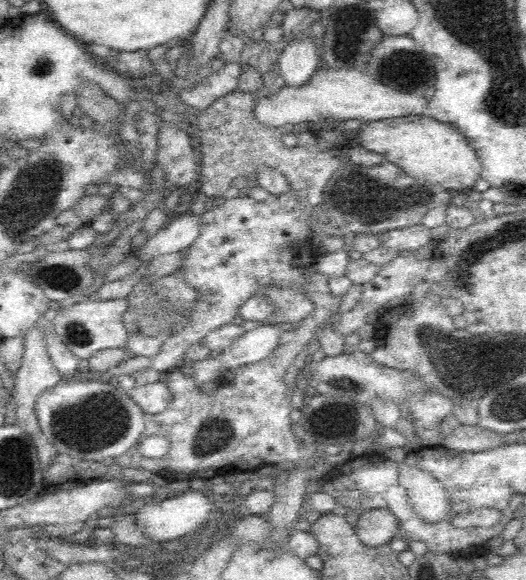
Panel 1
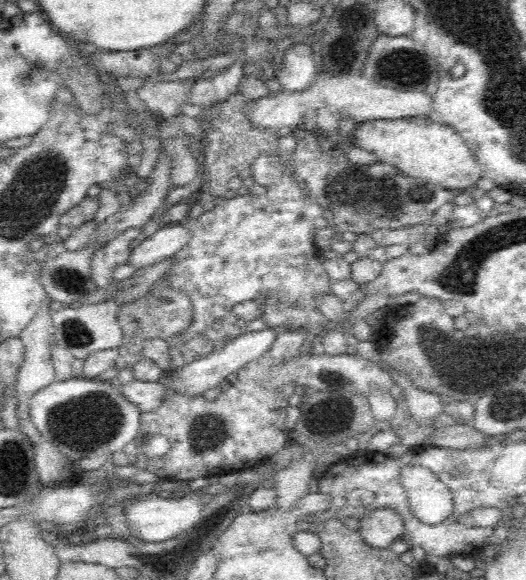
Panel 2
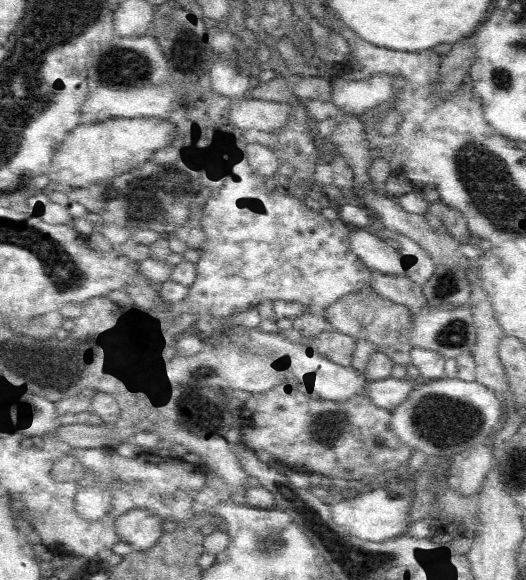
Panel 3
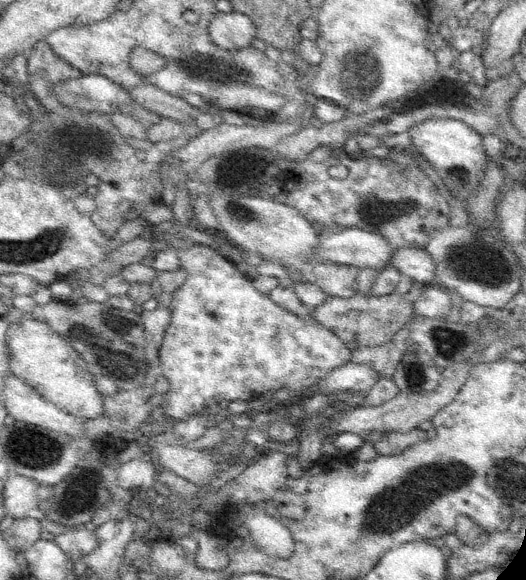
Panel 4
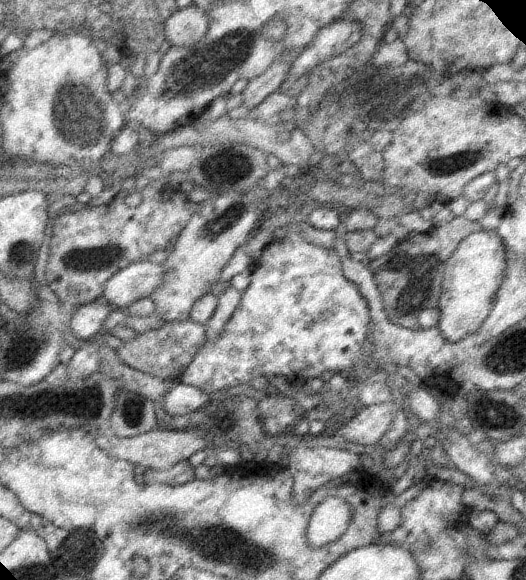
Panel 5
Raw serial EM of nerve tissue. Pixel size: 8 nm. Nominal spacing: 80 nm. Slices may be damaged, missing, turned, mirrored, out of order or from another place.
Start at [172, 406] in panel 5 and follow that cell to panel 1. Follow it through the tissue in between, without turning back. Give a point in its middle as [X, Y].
[176, 237]

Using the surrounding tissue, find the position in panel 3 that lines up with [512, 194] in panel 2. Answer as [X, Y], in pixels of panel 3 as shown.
[13, 194]

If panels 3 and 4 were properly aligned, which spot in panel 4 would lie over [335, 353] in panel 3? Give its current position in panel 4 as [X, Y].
[342, 274]

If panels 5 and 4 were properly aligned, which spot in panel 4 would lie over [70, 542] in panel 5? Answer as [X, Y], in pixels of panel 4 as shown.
[519, 468]

